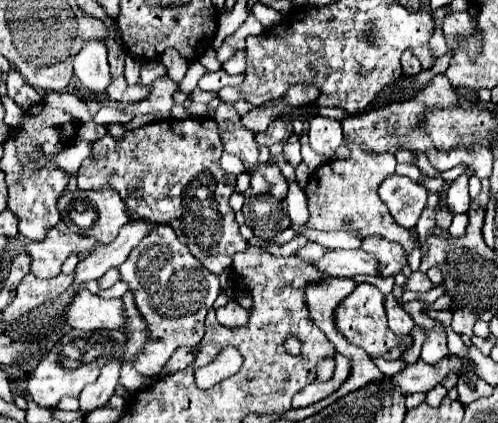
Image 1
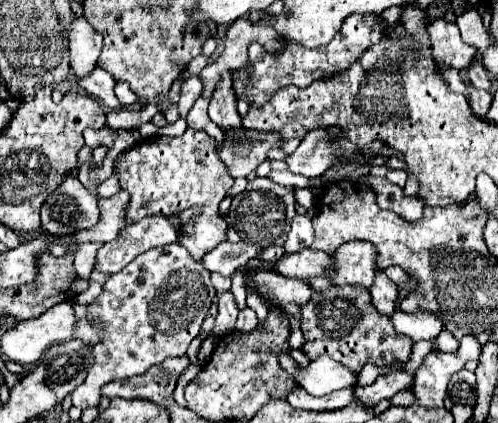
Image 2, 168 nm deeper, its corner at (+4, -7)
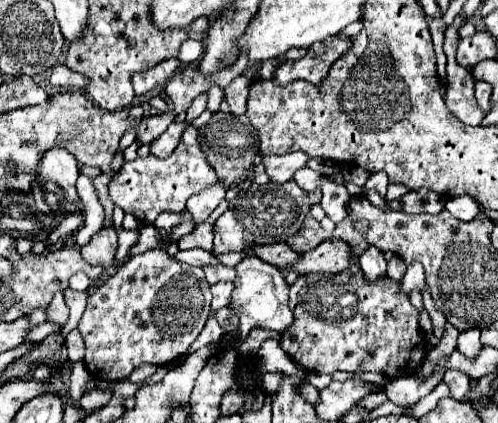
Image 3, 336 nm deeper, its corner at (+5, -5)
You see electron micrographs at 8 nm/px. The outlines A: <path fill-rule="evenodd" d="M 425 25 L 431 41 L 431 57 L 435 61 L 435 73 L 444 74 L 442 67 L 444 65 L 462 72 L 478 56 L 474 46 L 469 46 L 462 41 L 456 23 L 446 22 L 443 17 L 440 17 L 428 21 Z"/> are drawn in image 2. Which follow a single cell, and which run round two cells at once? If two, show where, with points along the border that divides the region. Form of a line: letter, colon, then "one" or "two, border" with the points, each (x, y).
A: one

